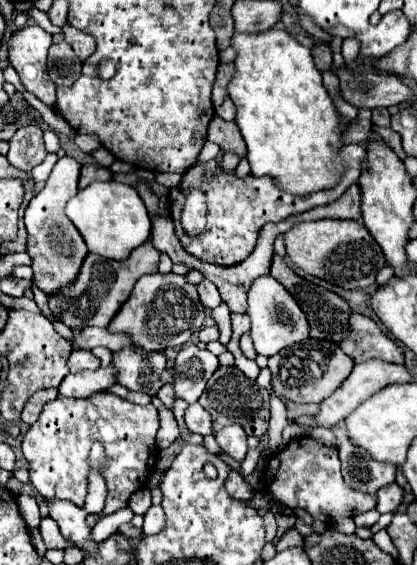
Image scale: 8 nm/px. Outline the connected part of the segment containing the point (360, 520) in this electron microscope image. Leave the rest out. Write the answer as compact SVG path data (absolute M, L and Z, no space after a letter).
M370 510L370 512L366 512L366 514L358 514L358 516L354 518L354 522L356 522L356 526L366 526L366 528L370 528L370 526L374 526L374 524L378 522L378 518L380 518L380 512L378 512L378 510Z

